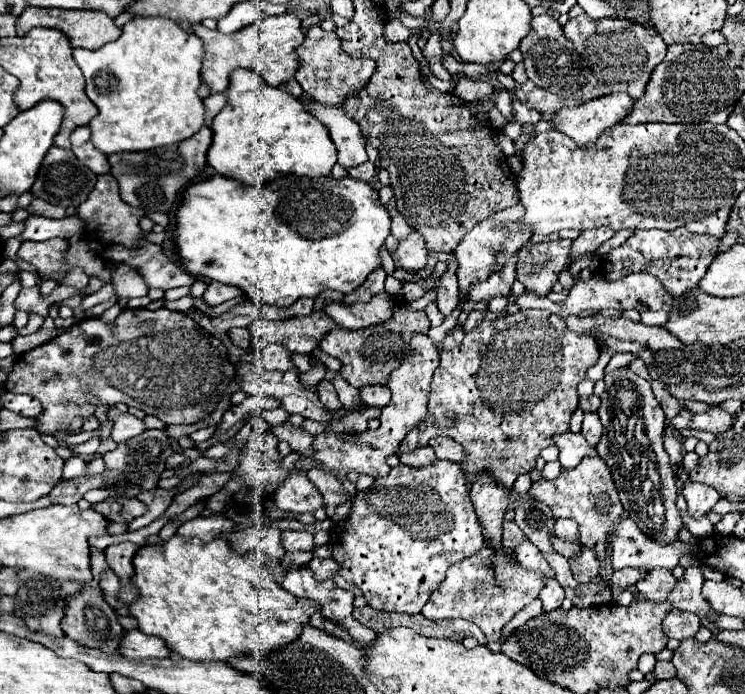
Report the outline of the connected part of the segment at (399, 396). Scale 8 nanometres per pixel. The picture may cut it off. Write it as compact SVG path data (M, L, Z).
M415 335L411 341L411 355L405 357L401 367L391 373L389 389L391 389L393 397L391 397L389 405L385 405L381 411L381 427L373 433L369 433L369 429L367 429L365 433L355 435L351 441L341 439L341 435L337 435L333 431L315 435L315 441L313 441L315 457L313 459L327 467L337 469L339 477L345 477L351 469L373 475L373 477L387 475L391 471L391 467L385 463L385 457L395 453L399 443L403 441L403 437L411 429L415 429L415 425L419 425L427 415L429 383L431 383L431 377L433 377L433 371L437 369L437 365L439 365L439 355L437 355L435 343L427 335Z

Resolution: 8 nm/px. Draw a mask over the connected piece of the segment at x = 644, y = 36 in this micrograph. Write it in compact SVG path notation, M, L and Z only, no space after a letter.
M579 15L569 19L563 27L565 37L573 41L583 65L587 67L587 99L597 99L609 93L629 93L633 99L641 97L653 69L665 59L665 41L653 27L643 27L623 19L591 19Z

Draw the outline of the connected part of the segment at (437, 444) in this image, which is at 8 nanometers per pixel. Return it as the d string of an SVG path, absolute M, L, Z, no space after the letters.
M435 437L429 443L435 449L435 455L439 459L447 459L453 463L463 463L467 459L467 453L463 451L463 447L459 447L459 443L455 443L453 439L447 437Z

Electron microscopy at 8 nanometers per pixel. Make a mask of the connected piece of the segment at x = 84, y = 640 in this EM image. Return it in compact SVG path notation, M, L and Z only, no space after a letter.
M91 547L91 573L93 573L93 579L87 581L81 587L81 591L77 591L77 593L73 593L73 595L69 595L65 599L65 617L61 619L61 629L63 629L63 633L67 637L75 639L79 645L97 647L97 649L101 649L105 653L117 653L123 629L117 623L115 611L103 601L101 591L99 591L99 577L107 569L109 569L109 565L105 561L103 551L99 551L97 547Z

